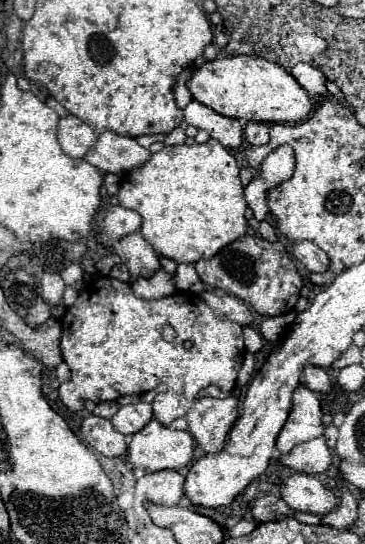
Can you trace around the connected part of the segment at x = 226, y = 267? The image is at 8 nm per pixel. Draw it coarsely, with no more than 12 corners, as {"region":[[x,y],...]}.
{"region":[[242,235],[194,263],[200,281],[260,315],[302,287],[280,243]]}

